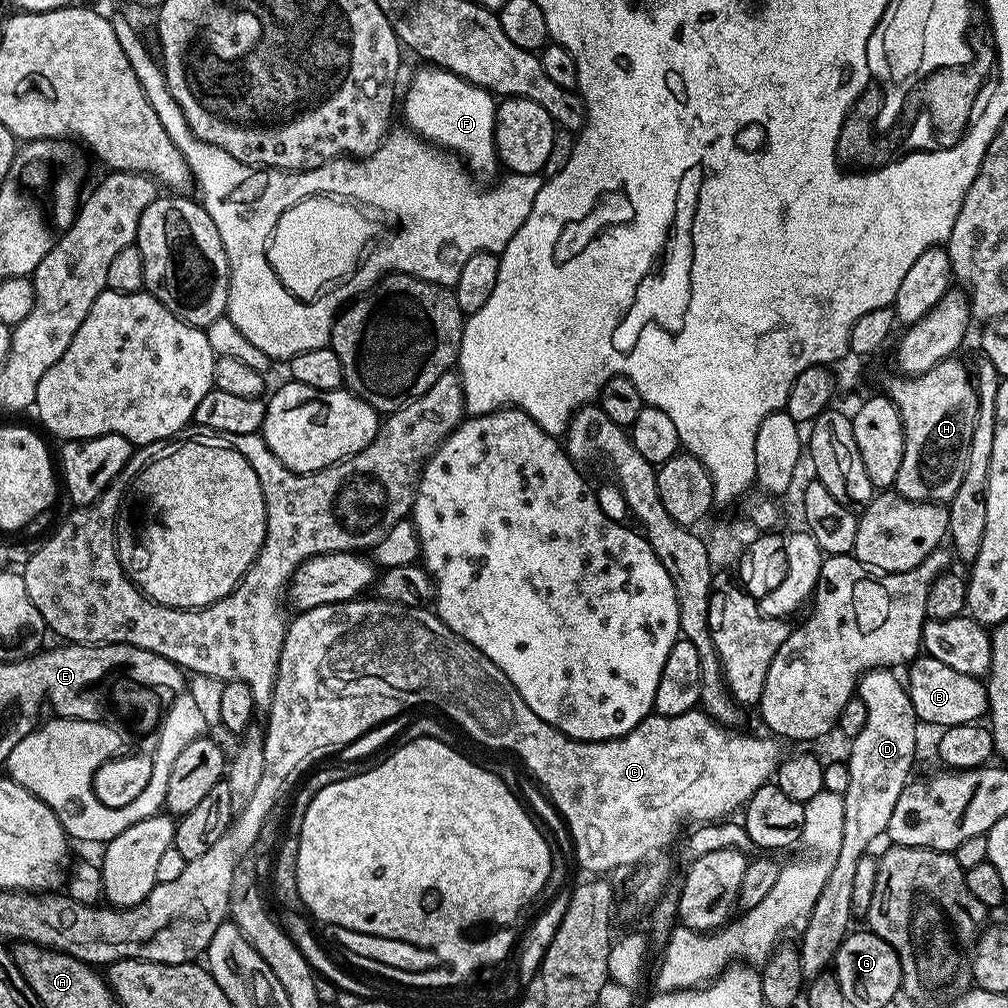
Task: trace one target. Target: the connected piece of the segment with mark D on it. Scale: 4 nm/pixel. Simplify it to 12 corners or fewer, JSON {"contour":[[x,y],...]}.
{"contour":[[860,678],[842,847],[799,933],[808,978],[853,927],[854,868],[887,833],[913,775],[918,721],[905,681]]}

